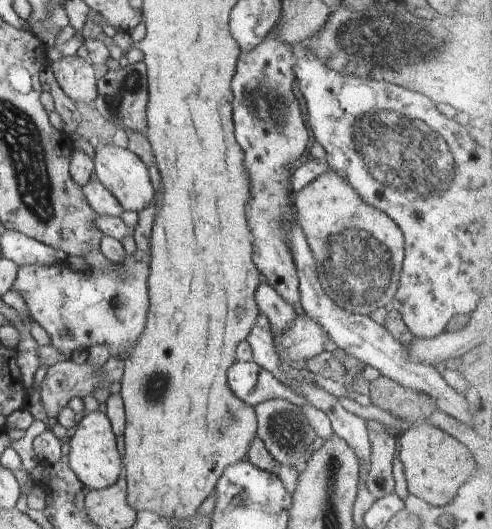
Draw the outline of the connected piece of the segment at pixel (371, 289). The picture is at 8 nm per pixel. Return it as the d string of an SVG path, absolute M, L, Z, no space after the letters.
M331 169L305 185L294 197L295 222L303 229L309 246L313 248L318 277L325 292L351 315L369 315L382 306L390 307L398 289L404 259L404 234L397 223L382 210L367 204L345 179Z

